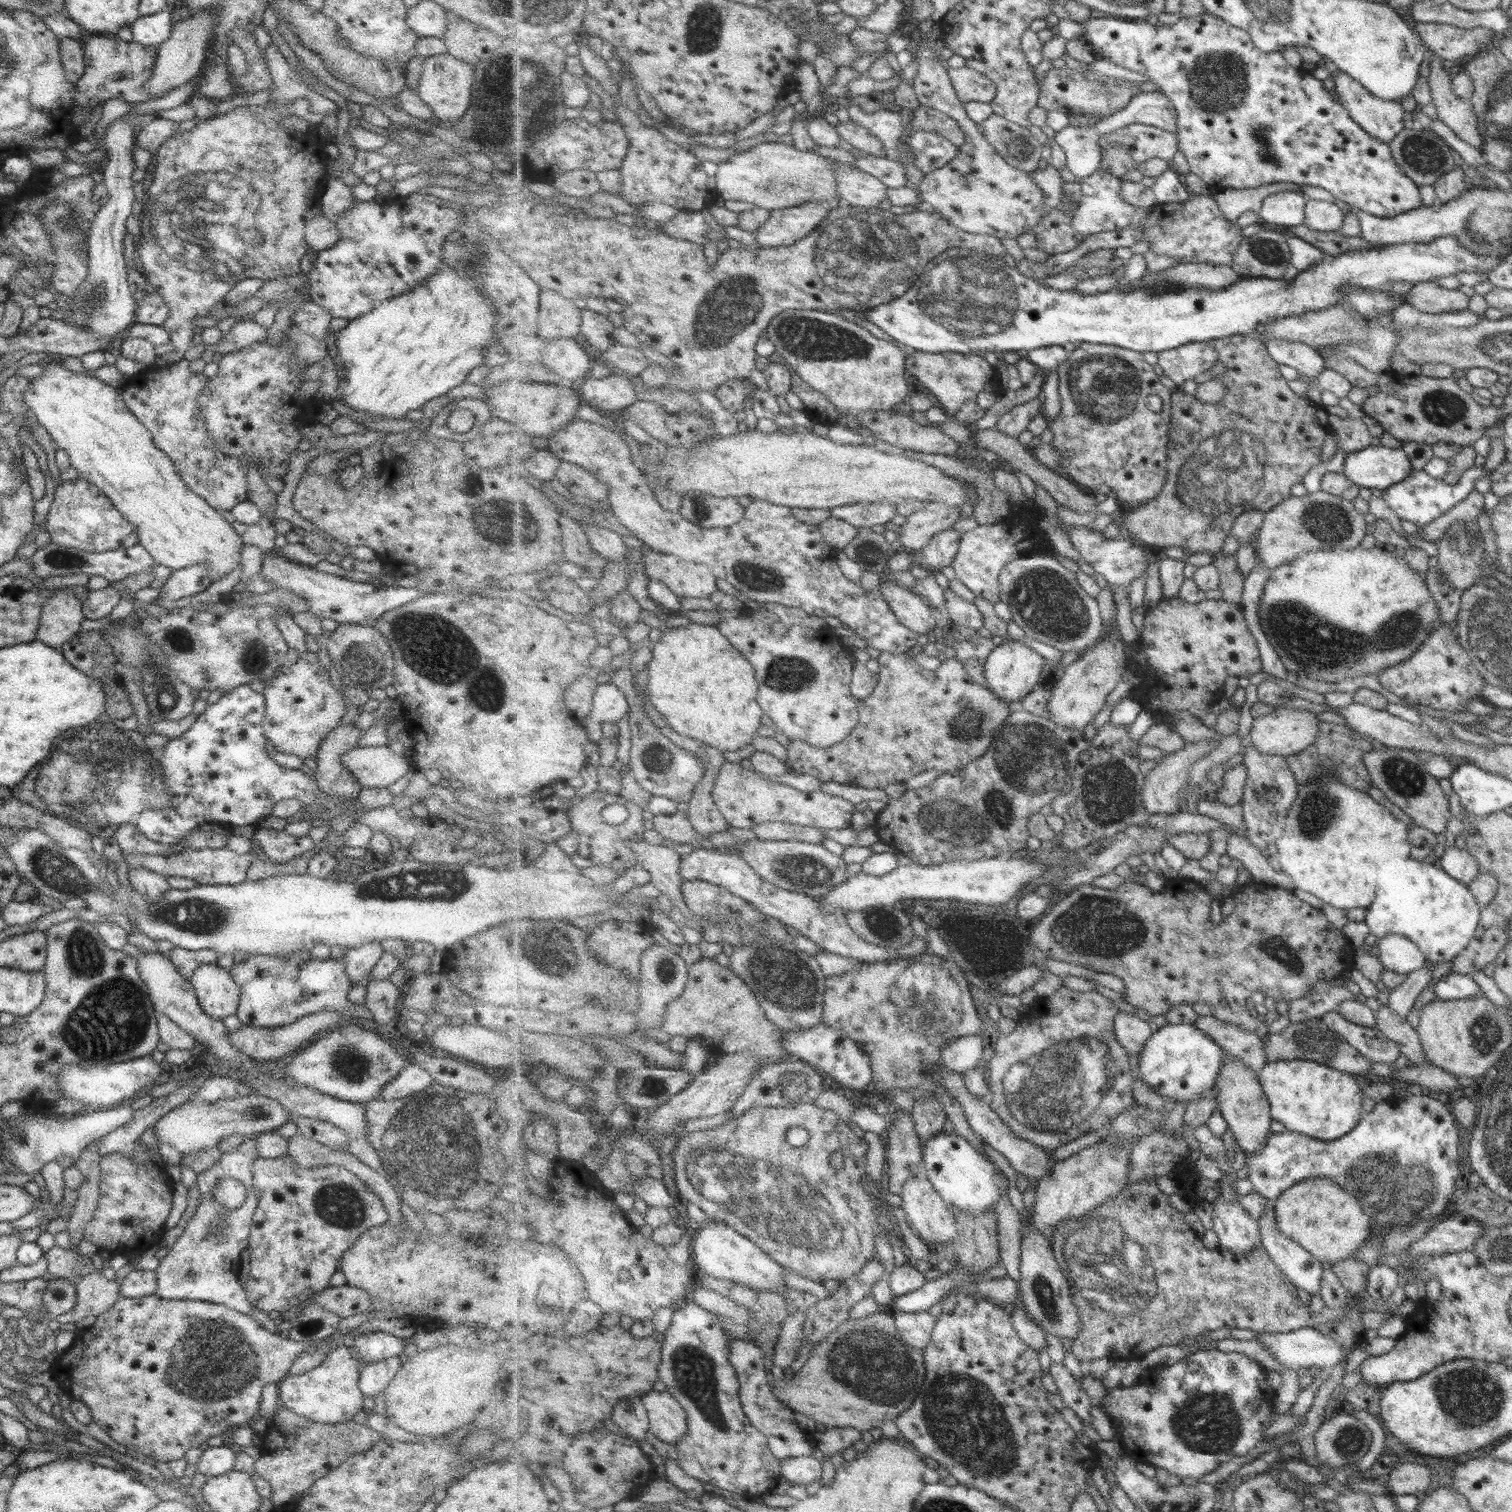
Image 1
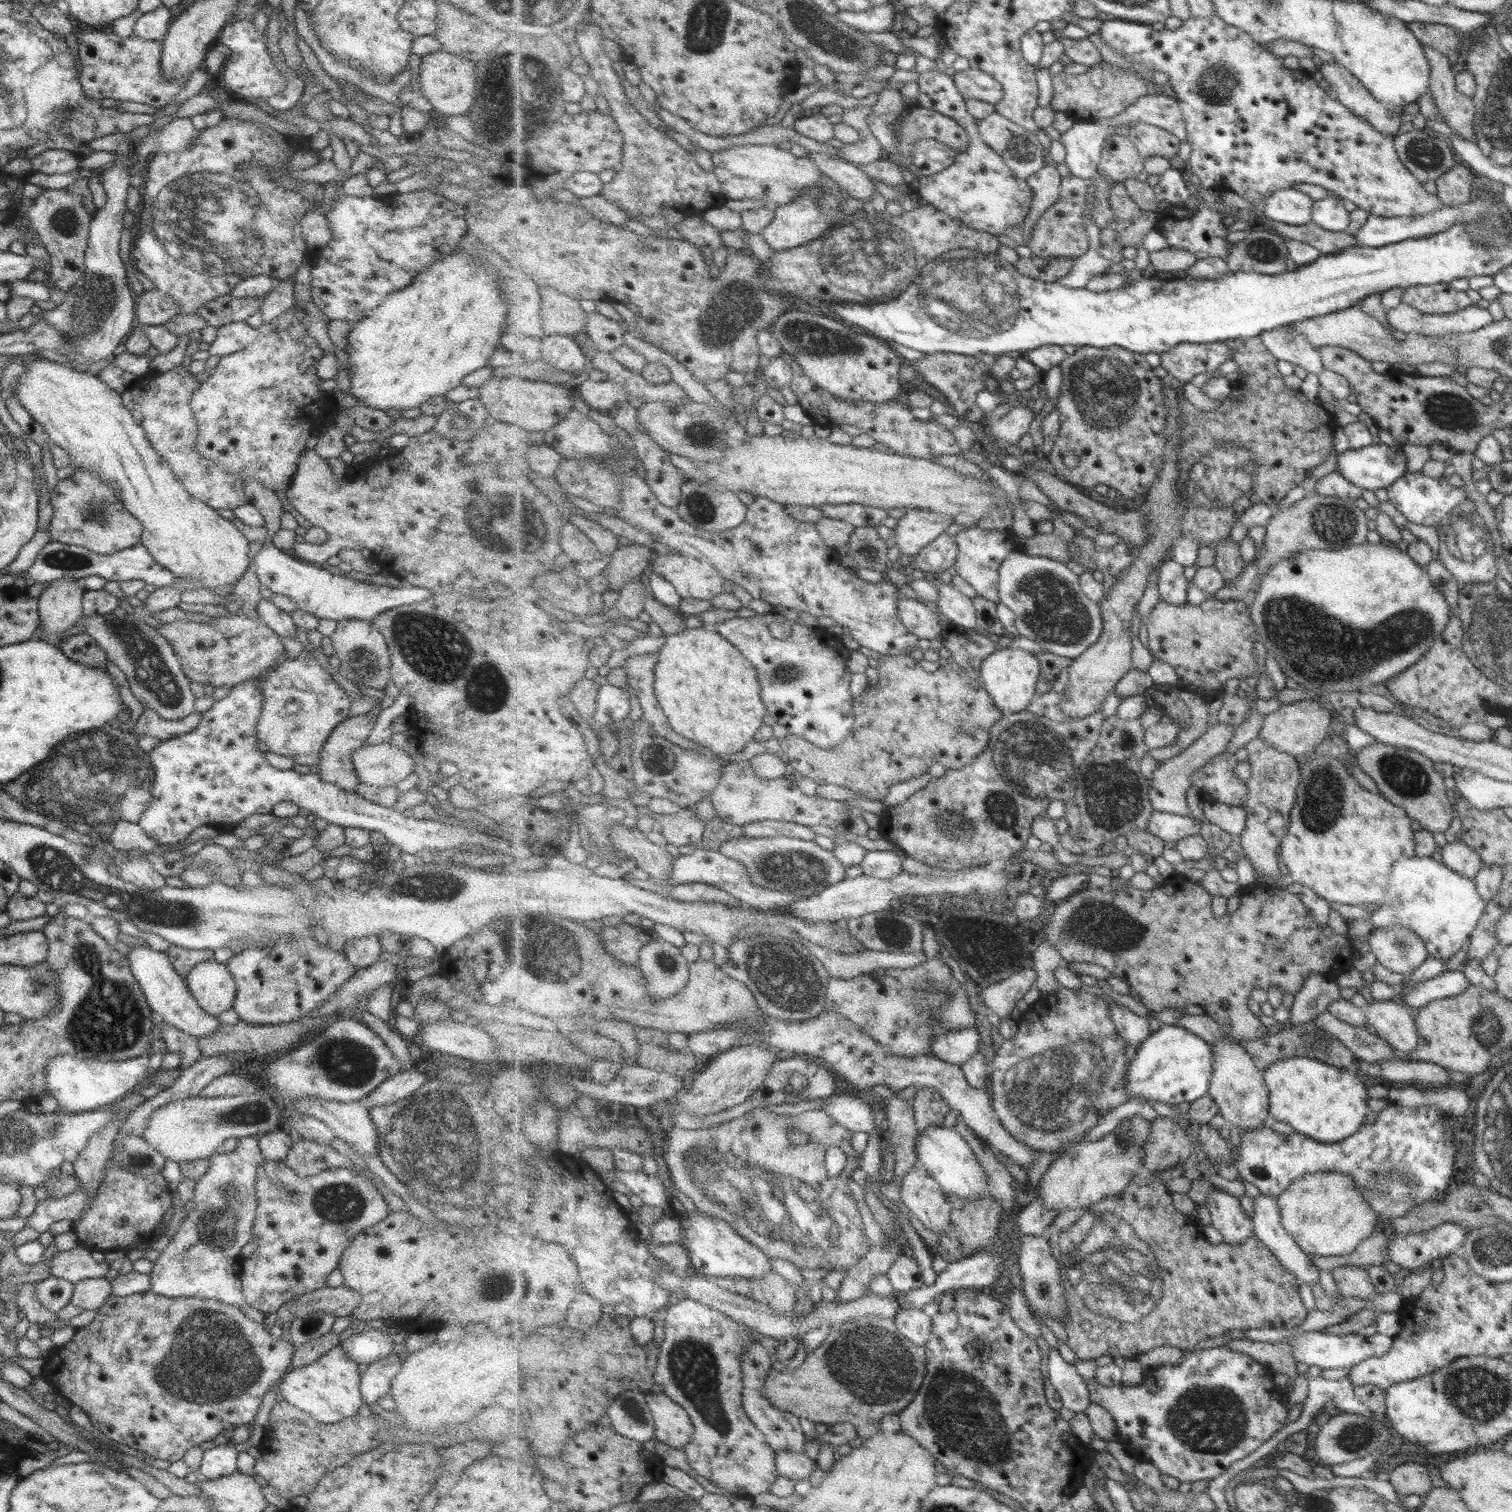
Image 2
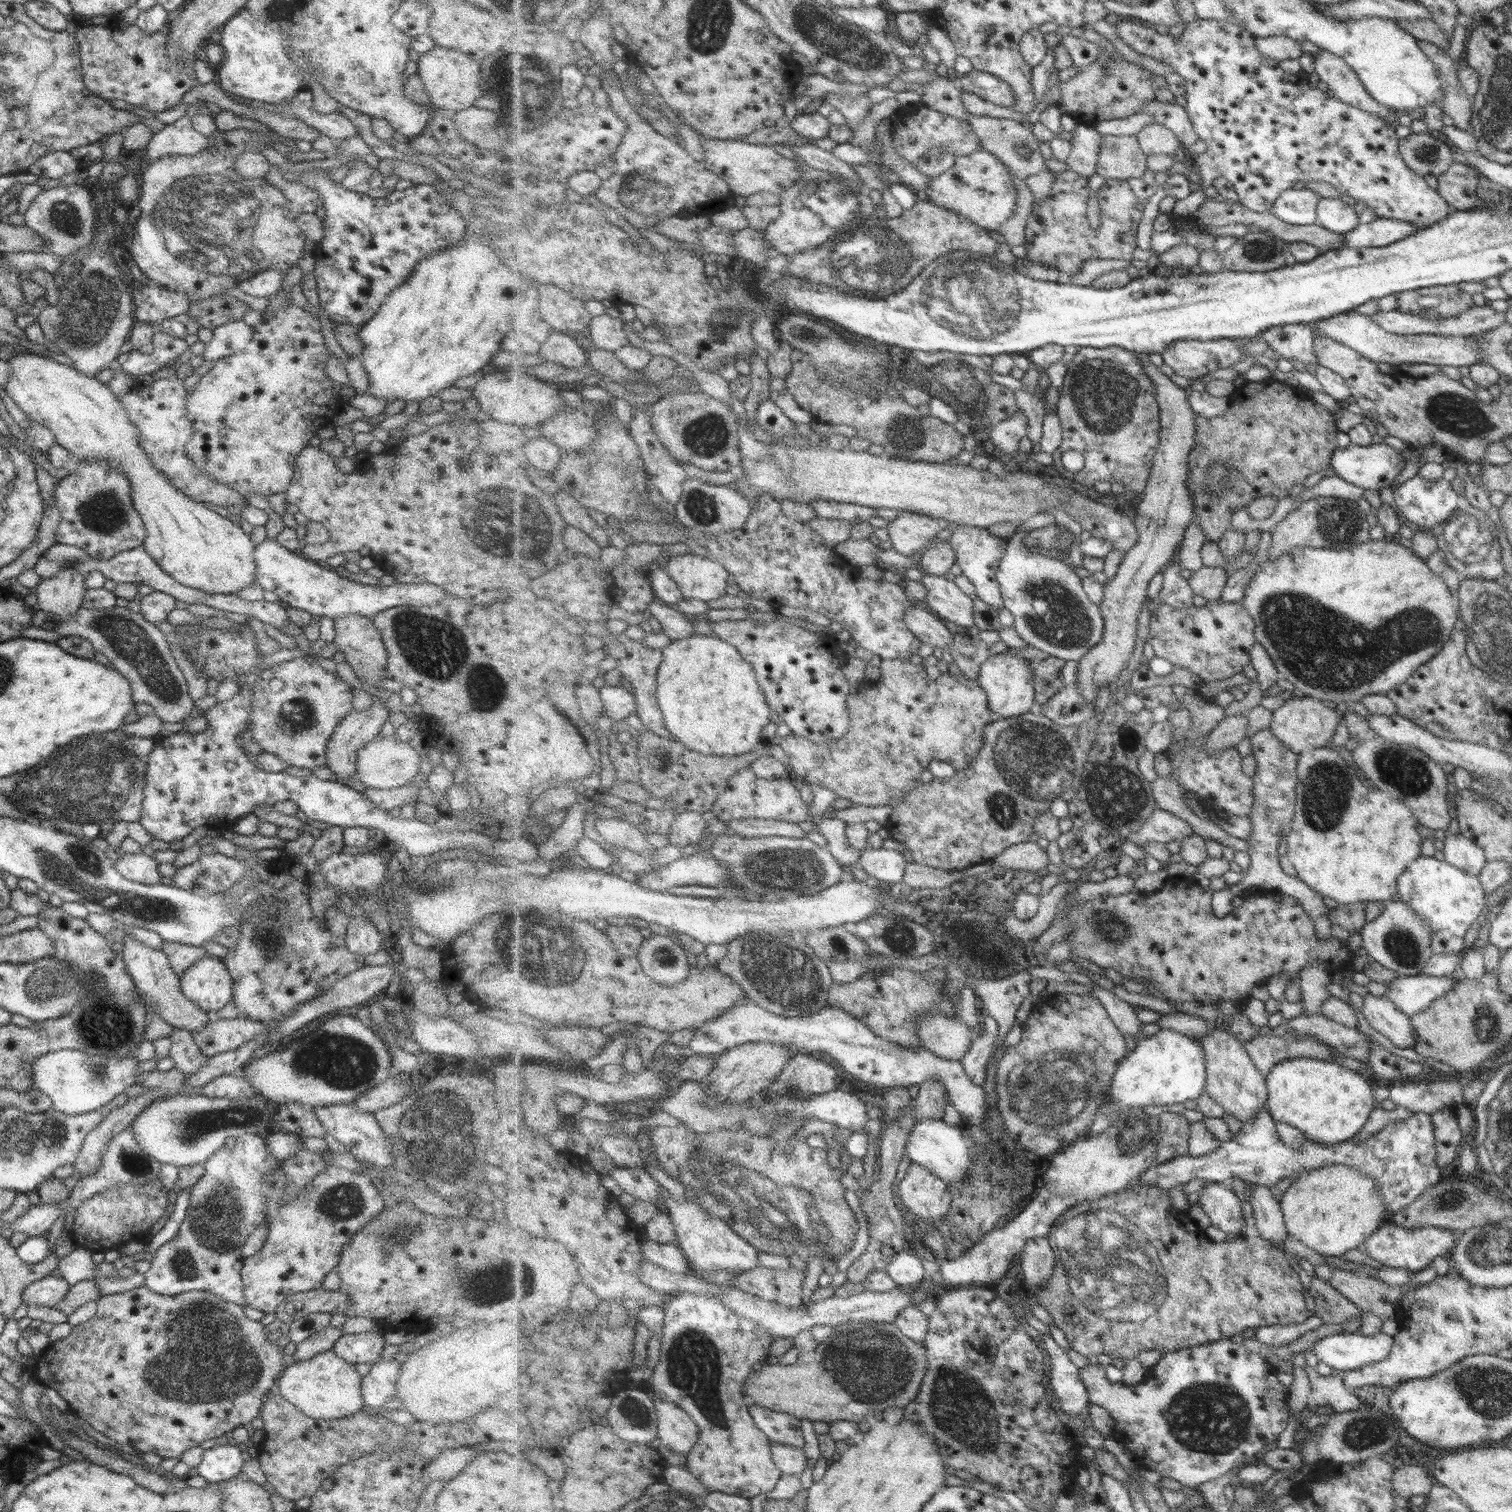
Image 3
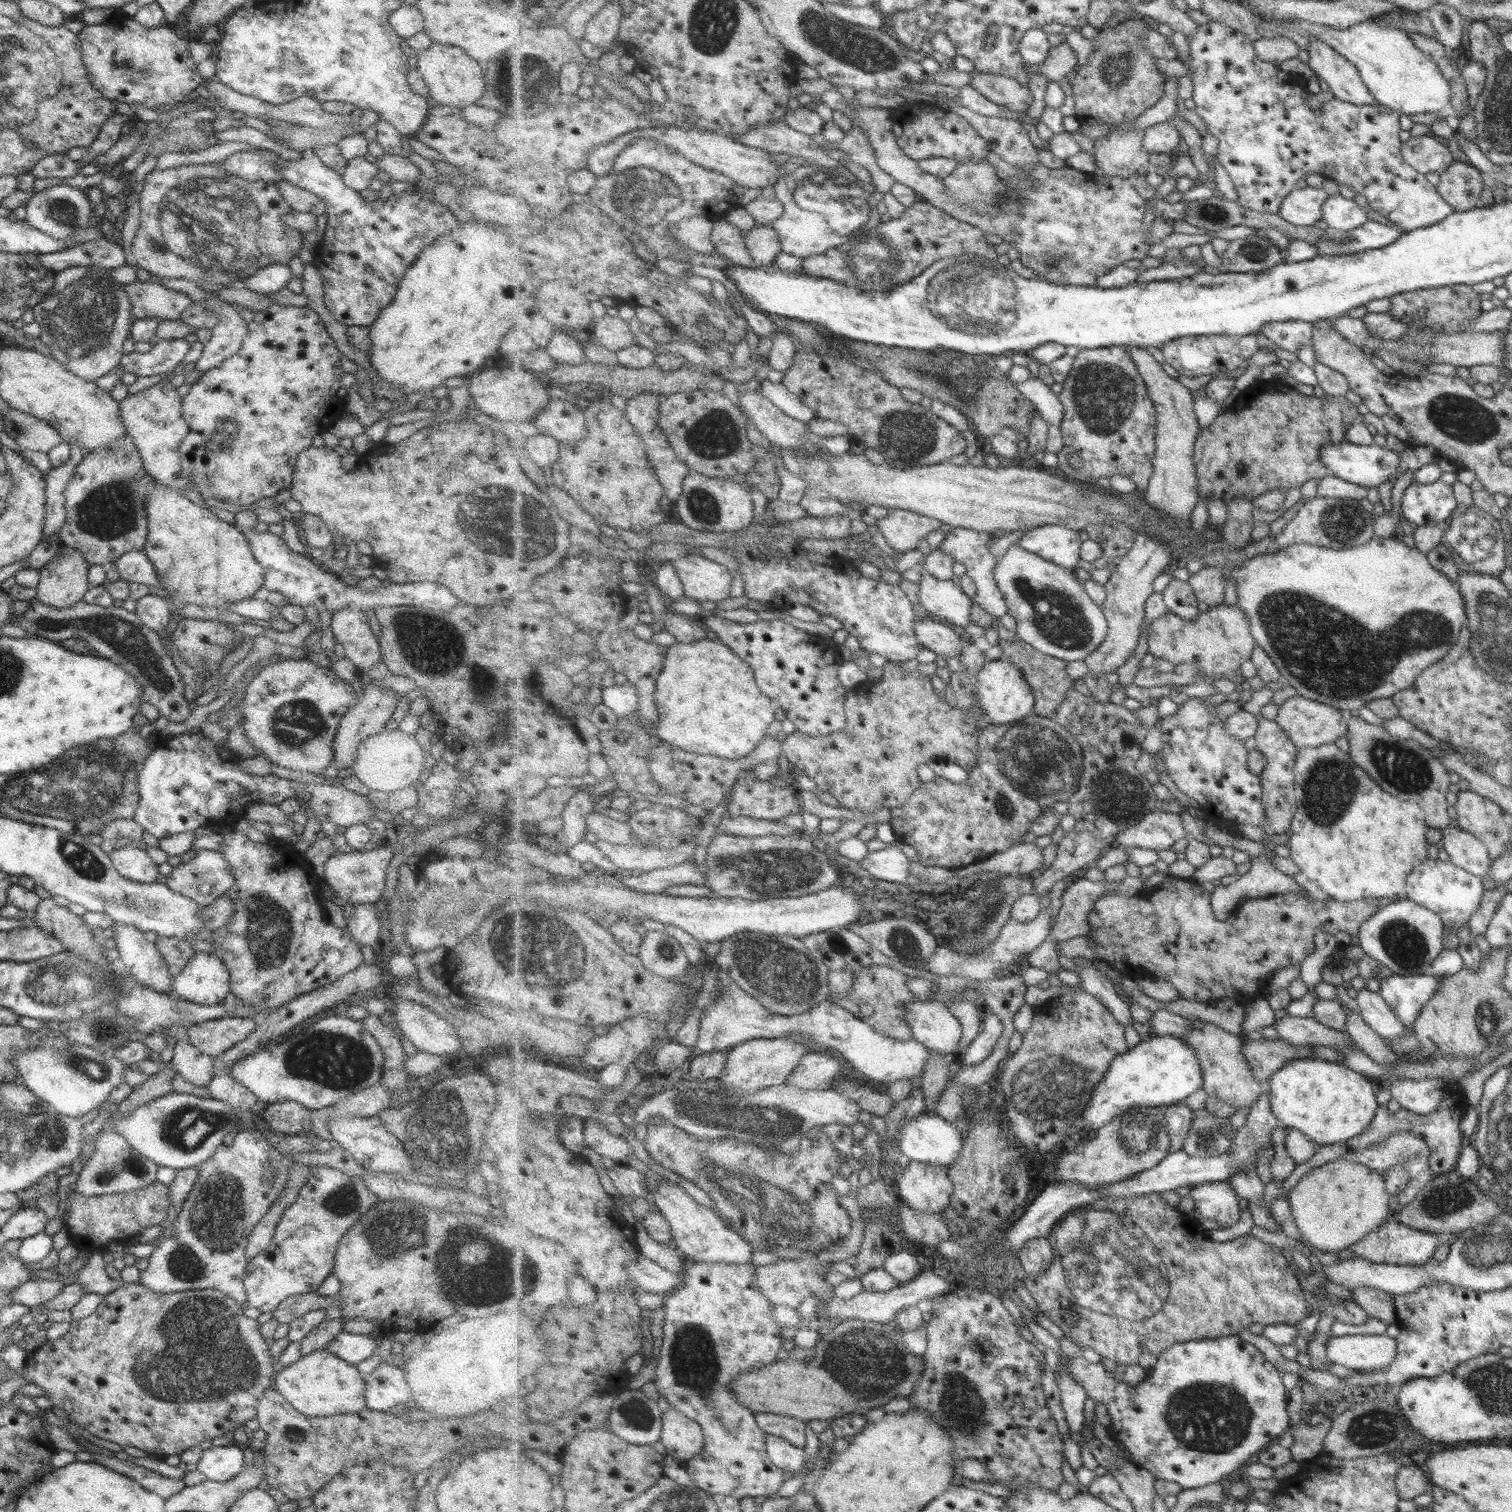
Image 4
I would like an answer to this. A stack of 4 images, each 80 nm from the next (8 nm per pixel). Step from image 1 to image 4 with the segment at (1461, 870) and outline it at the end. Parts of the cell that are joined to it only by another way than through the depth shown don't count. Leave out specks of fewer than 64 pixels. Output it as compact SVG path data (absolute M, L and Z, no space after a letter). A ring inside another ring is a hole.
M1450 824L1442 829L1441 840L1444 850L1449 854L1449 861L1453 865L1459 866L1462 870L1467 870L1481 879L1490 872L1492 859L1484 844L1473 834Z

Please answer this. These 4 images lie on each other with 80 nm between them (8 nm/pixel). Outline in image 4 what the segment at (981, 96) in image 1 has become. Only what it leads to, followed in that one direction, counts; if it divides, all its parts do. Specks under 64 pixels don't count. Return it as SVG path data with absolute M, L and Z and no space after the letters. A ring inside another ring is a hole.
M973 73L974 79L970 86L982 92L992 102L1025 115L1031 110L1032 103L1035 102L1035 95L1032 94L1031 88L1024 86L1016 78L994 73Z

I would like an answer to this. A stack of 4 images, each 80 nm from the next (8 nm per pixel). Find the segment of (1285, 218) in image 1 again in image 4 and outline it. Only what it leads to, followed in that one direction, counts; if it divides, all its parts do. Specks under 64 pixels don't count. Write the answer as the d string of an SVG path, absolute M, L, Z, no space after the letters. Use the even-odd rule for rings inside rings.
M1298 188L1283 200L1281 215L1298 226L1313 226L1323 218L1323 204L1328 193L1317 188Z

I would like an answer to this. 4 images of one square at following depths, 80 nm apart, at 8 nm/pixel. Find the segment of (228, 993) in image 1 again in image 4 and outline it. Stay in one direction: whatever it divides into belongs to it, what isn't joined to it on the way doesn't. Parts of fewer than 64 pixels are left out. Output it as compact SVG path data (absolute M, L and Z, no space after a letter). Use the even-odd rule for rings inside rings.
M196 951L180 974L172 978L172 991L188 1002L212 1006L224 1003L227 994L231 992L230 982L228 967L214 953Z

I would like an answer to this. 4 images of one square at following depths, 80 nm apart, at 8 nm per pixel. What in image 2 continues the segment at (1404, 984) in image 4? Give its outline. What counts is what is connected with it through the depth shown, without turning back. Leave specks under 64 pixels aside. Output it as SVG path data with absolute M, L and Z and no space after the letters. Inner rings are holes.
M1460 970L1444 971L1441 975L1416 984L1414 988L1402 988L1402 1001L1408 1005L1408 1009L1424 1009L1431 1001L1446 997L1458 996L1470 988L1472 983Z

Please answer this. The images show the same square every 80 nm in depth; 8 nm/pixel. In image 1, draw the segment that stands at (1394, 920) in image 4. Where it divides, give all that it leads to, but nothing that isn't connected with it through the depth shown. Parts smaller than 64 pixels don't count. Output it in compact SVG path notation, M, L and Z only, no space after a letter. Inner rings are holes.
M1388 933L1375 941L1378 947L1378 958L1386 969L1407 975L1423 967L1427 959L1416 946L1401 934Z

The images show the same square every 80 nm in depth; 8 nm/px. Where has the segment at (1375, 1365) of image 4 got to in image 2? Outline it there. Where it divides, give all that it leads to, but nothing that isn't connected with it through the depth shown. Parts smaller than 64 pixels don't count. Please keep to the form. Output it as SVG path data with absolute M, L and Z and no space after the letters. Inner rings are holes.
M1310 1331L1291 1336L1286 1342L1291 1344L1297 1362L1303 1362L1308 1366L1318 1366L1323 1370L1327 1368L1350 1369L1367 1358L1384 1356L1392 1346L1393 1339L1378 1332L1374 1335L1366 1335L1361 1332L1340 1336L1322 1334L1321 1331Z

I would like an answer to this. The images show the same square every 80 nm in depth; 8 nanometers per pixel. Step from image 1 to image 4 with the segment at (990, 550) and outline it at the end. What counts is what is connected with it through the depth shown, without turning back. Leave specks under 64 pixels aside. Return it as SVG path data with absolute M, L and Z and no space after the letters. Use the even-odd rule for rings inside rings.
M953 527L938 549L946 551L966 566L966 574L973 579L977 586L977 595L973 596L973 601L984 606L988 612L1003 617L1009 613L1009 604L996 579L996 570L1000 564L1000 559L990 552L989 546L993 540L994 536L988 532Z

